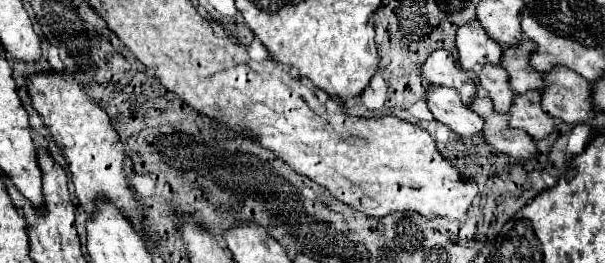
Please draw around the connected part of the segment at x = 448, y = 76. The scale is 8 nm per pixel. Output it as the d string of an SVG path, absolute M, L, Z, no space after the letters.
M437 49L429 55L429 59L423 65L423 77L429 79L433 85L455 87L463 103L467 105L471 105L475 99L475 91L477 91L475 79L459 67L457 59L447 49Z

